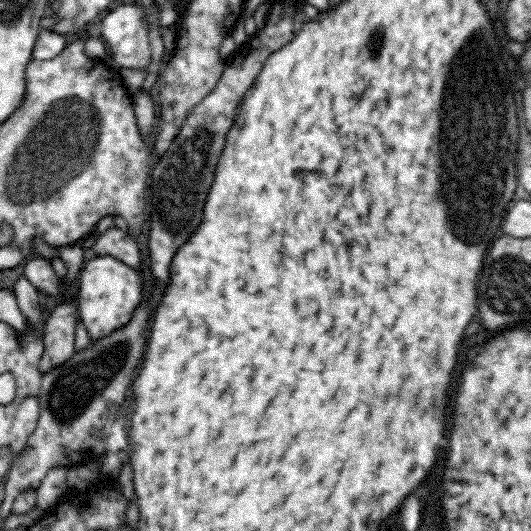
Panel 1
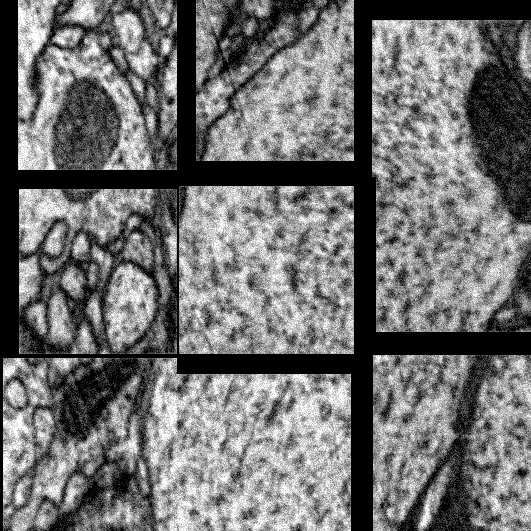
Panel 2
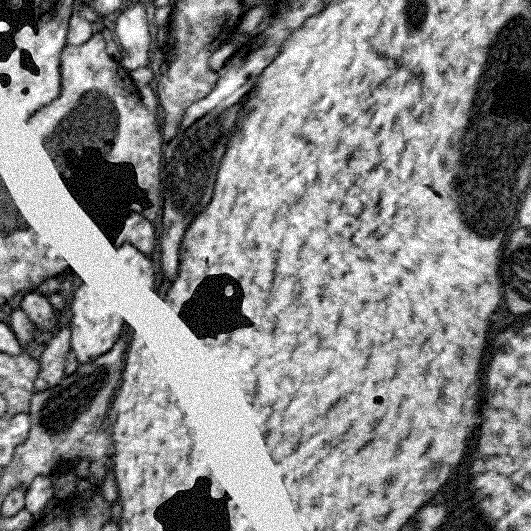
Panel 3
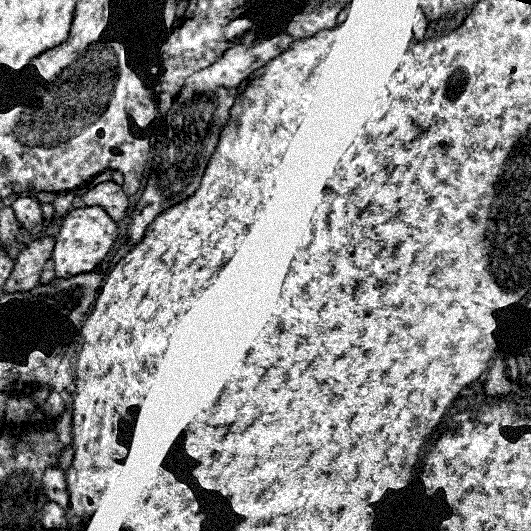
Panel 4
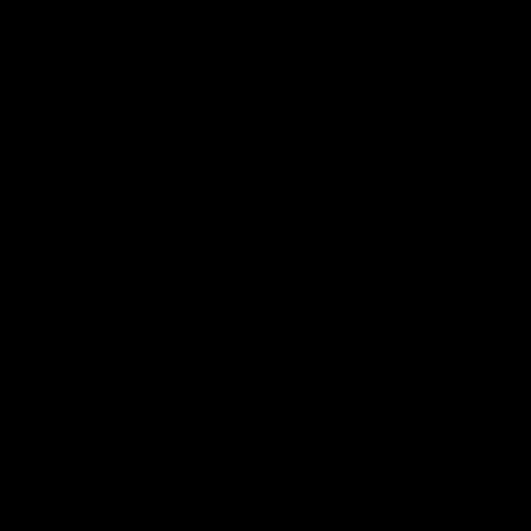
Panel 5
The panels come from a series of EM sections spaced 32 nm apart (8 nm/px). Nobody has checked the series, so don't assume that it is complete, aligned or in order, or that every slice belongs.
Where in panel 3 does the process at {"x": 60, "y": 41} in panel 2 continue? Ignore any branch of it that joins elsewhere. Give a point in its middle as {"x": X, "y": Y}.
{"x": 81, "y": 30}

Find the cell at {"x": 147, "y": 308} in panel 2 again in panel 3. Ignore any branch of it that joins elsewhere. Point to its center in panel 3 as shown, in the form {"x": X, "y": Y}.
{"x": 99, "y": 316}

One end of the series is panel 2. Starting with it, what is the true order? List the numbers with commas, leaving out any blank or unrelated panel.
2, 1, 4, 3

